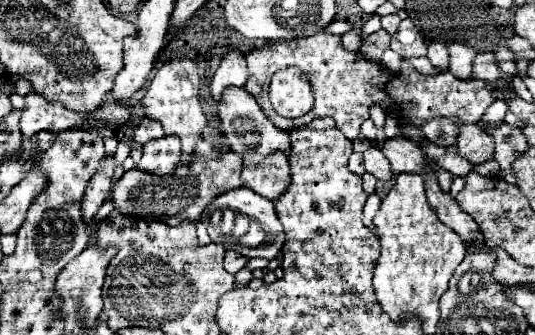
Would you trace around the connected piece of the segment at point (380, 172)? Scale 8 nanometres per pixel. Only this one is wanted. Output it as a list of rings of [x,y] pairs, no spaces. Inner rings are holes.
[[[370,147],[364,153],[364,167],[368,173],[372,173],[380,181],[388,181],[392,177],[392,169],[384,153],[378,153],[378,147]]]

